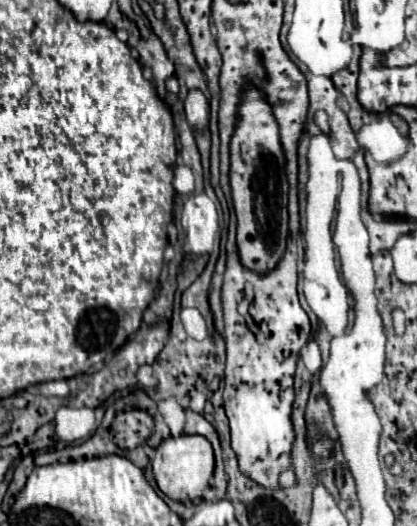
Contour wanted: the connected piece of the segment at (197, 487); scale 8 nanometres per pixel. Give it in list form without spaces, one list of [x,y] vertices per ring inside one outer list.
[[[180,435],[168,437],[156,447],[152,461],[154,478],[160,491],[174,501],[194,501],[202,497],[202,491],[208,487],[214,473],[214,453],[212,445],[202,435]]]

